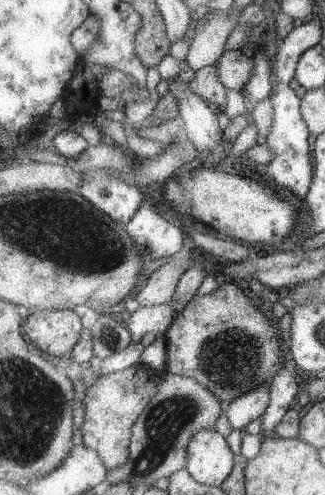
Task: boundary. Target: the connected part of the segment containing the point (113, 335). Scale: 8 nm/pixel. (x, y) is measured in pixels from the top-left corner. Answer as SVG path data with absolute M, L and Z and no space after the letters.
M103 314L91 326L94 338L94 352L102 361L112 354L127 348L131 342L131 332L122 322L117 322L111 314Z

